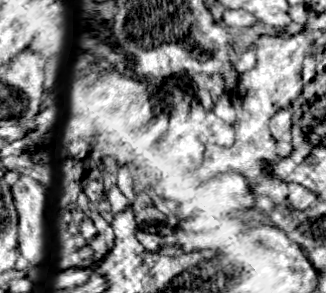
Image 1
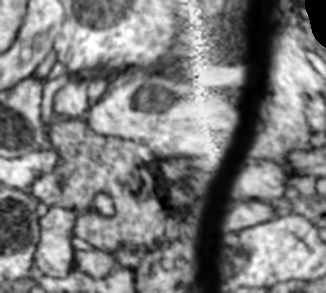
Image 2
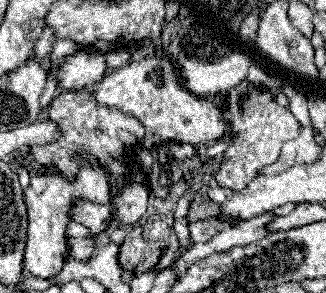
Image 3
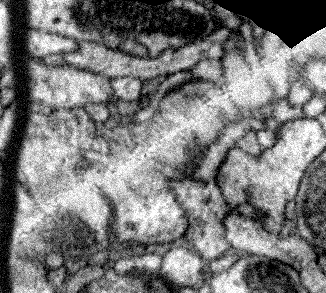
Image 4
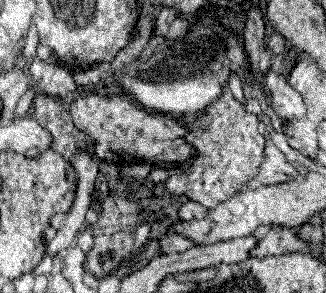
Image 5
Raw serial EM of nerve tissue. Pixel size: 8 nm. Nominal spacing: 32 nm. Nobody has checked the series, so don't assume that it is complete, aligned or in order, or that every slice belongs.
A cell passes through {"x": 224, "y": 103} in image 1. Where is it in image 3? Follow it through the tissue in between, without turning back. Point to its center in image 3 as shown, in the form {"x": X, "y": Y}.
{"x": 299, "y": 109}

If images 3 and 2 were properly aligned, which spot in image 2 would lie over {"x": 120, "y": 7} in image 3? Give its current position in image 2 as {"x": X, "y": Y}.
{"x": 103, "y": 32}

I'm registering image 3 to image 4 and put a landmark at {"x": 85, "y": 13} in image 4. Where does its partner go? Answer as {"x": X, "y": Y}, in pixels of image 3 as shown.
{"x": 290, "y": 253}

